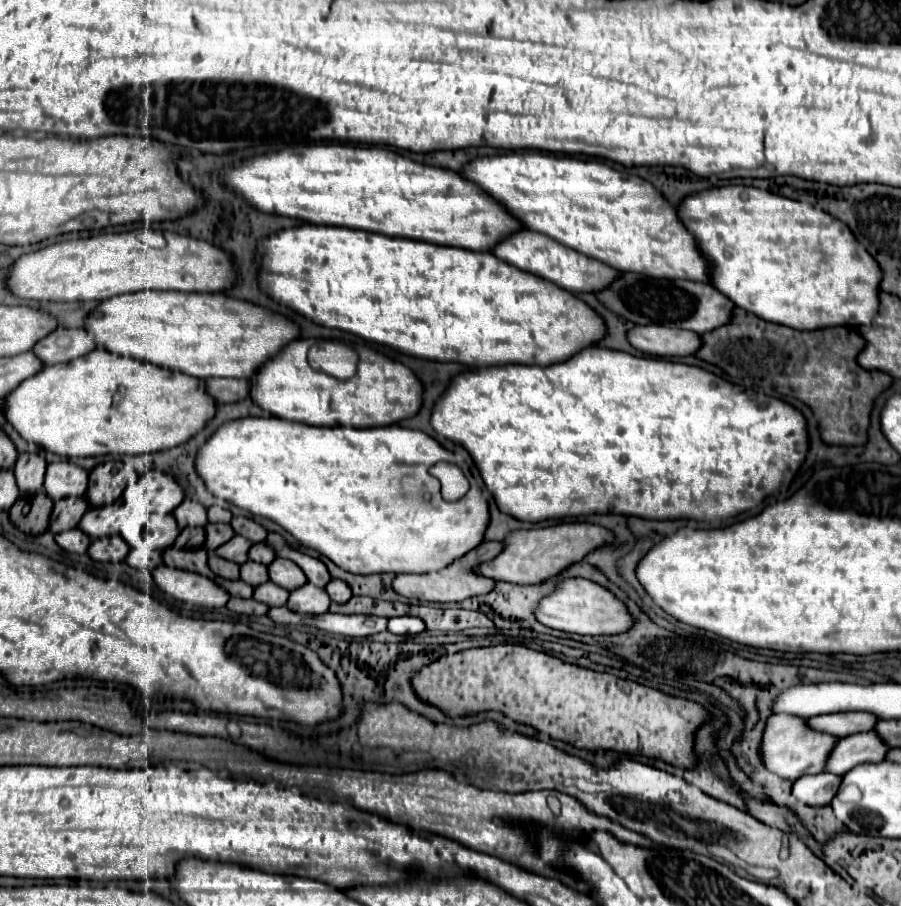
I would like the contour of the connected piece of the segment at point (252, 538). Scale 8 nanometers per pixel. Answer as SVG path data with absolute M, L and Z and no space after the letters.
M234 517L230 525L232 525L232 529L234 529L236 535L246 537L250 543L262 543L266 539L266 531L258 523L254 523L252 519Z

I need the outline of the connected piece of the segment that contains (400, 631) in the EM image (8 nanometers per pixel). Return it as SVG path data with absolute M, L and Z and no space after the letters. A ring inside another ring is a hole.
M392 617L388 619L388 631L394 635L416 635L424 631L424 621L420 617Z

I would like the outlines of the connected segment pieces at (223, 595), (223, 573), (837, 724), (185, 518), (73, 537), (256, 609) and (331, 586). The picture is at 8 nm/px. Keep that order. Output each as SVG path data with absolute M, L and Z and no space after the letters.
M160 565L152 571L152 575L156 585L164 593L190 605L214 609L214 607L224 607L226 601L230 599L230 595L222 587L218 587L214 581L198 573Z
M208 553L208 565L210 565L212 573L218 575L218 577L224 577L224 579L230 579L230 581L238 579L238 565L232 563L232 561L226 561L226 559L216 557L214 553Z
M854 711L854 713L818 715L818 717L810 717L806 723L808 723L808 727L812 727L820 733L828 733L828 735L834 735L834 737L848 737L848 735L854 735L854 733L874 729L876 721L878 719L872 713Z
M190 499L182 501L182 505L176 507L174 517L176 517L180 529L184 529L184 527L204 527L208 523L206 521L206 509L198 501L190 501Z
M78 527L58 533L54 539L64 551L70 551L70 553L86 553L86 549L90 545L90 537L86 533L82 533Z
M230 599L226 605L230 611L234 613L242 613L242 615L264 615L268 611L266 605L254 601L254 599Z
M332 579L332 581L326 585L326 593L330 595L330 599L332 599L334 603L346 603L346 601L352 597L350 587L348 587L344 581L340 581L340 579Z

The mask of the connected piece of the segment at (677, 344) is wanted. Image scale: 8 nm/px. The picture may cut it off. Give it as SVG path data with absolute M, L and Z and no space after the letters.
M636 325L626 333L632 347L654 357L692 355L700 347L700 335L662 325Z

